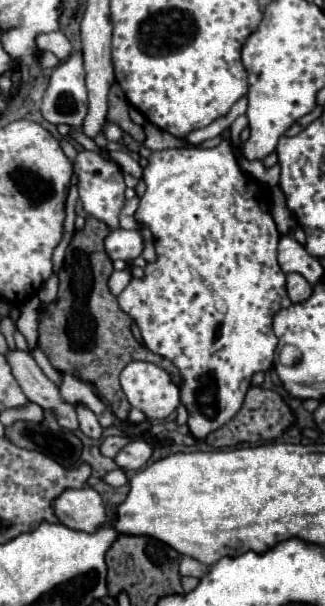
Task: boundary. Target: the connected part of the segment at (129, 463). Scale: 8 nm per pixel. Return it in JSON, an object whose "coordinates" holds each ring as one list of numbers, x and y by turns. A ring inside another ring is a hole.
{"coordinates":[[135,440,135,442,129,442,125,448,121,448,113,460,121,470,139,470,147,464,147,460,151,458,151,452,153,452,151,444,143,440]]}

